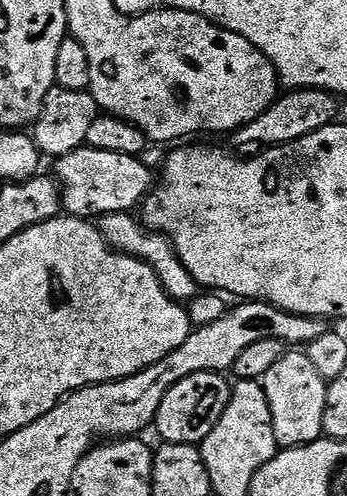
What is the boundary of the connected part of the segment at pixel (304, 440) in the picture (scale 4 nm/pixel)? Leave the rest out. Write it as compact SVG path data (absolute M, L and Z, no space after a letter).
M288 350L270 370L266 370L264 379L266 402L270 402L270 418L274 422L274 438L281 449L301 448L324 436L324 415L326 414L326 398L328 384L314 370L314 362L310 362L307 351Z

